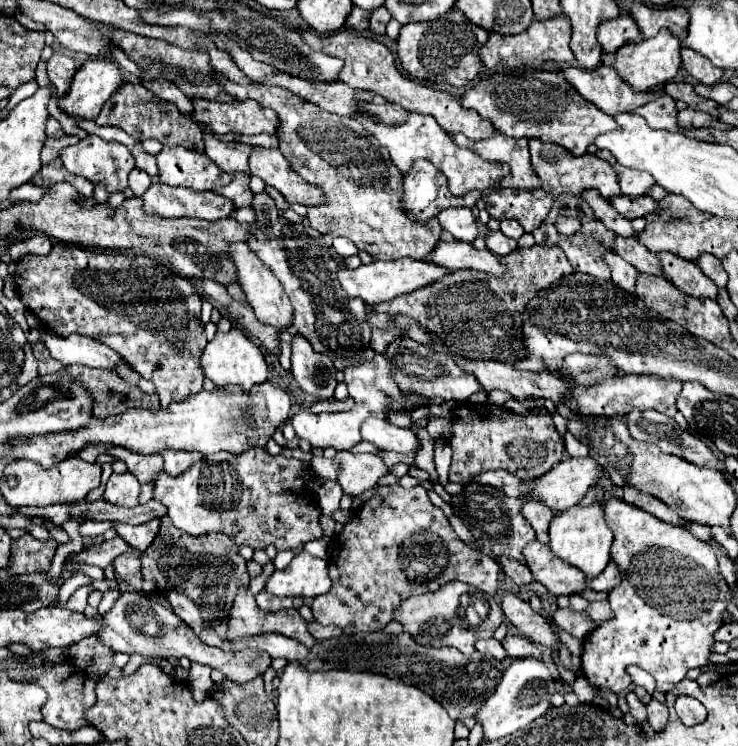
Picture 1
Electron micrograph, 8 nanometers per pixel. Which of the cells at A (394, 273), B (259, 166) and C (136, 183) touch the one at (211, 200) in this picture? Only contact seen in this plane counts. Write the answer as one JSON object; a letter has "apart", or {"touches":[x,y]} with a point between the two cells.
{"A":"apart","B":"apart","C":{"touches":[147,189]}}

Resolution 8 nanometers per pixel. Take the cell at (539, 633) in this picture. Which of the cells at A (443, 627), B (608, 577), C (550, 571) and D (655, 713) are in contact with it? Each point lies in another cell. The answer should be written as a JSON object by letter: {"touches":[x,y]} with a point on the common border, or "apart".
{"A":{"touches":[501,608]},"B":"apart","C":"apart","D":"apart"}

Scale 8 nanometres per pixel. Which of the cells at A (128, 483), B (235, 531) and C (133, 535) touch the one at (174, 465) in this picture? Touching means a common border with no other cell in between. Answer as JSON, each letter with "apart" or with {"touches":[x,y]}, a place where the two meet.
{"A":"apart","B":{"touches":[184,471]},"C":"apart"}

